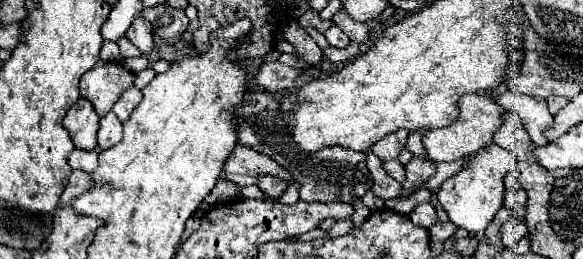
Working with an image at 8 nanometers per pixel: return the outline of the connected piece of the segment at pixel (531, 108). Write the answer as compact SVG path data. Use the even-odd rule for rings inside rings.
M507 91L501 95L499 105L503 105L507 111L513 111L519 115L519 119L523 121L523 125L525 125L525 129L535 145L549 143L543 133L545 133L545 129L555 125L555 119L547 109L545 99L527 97L527 95L517 93L517 91Z

